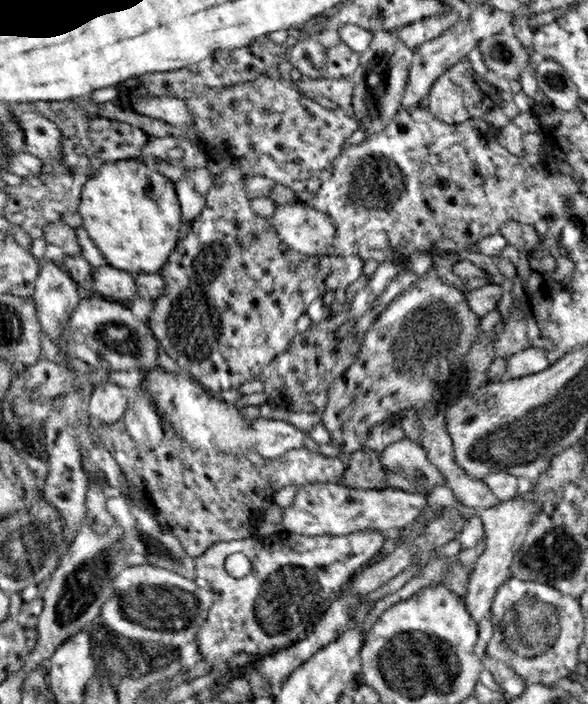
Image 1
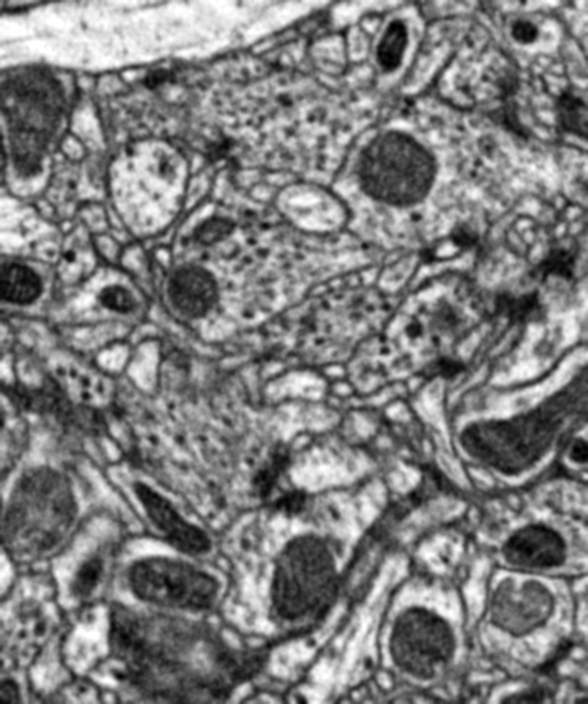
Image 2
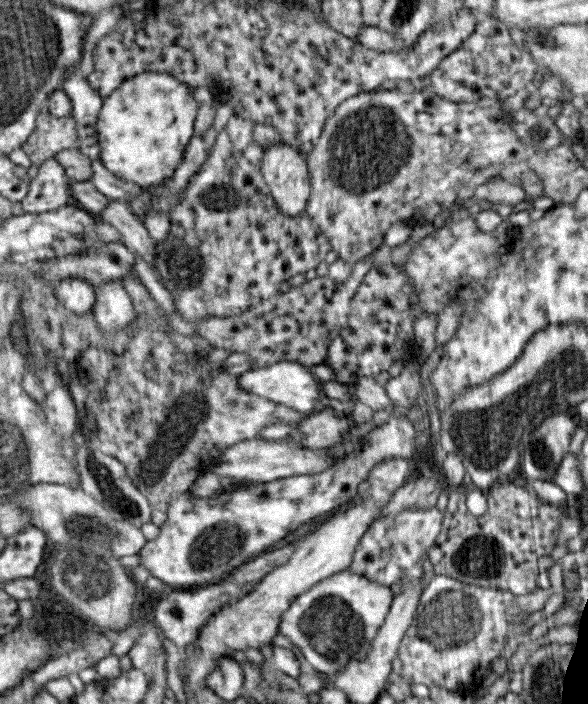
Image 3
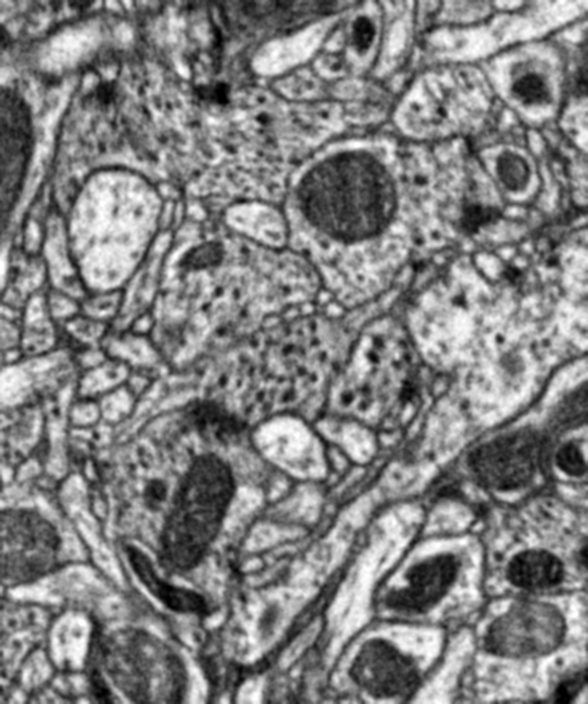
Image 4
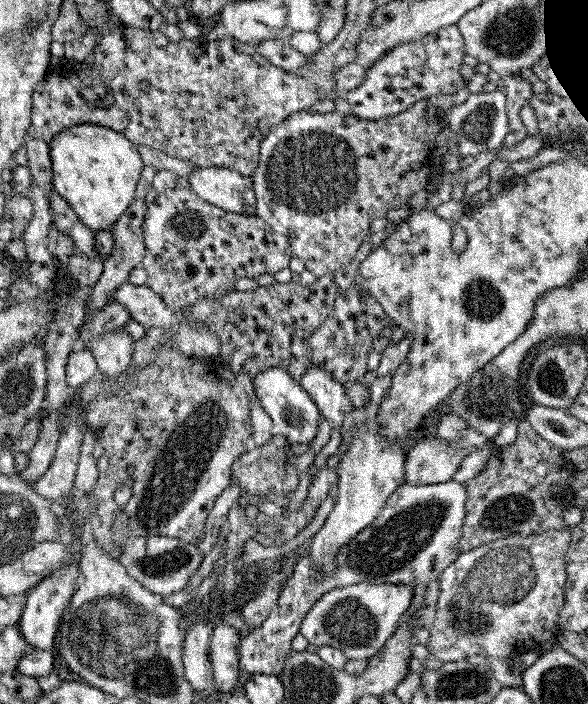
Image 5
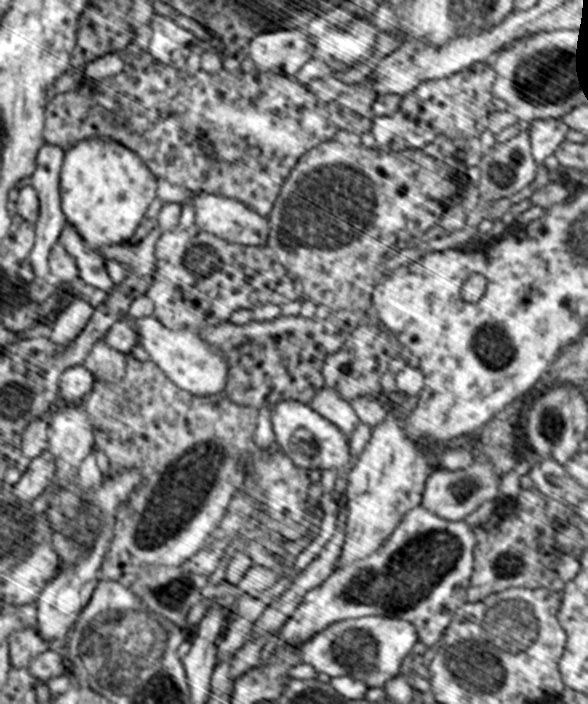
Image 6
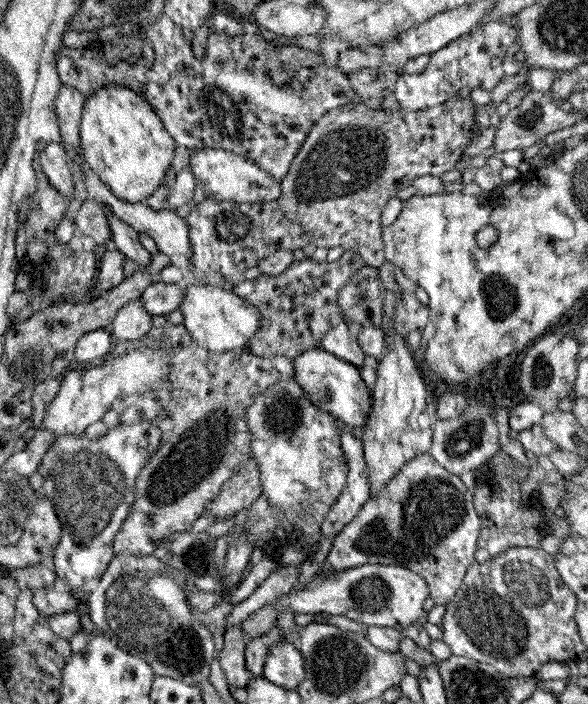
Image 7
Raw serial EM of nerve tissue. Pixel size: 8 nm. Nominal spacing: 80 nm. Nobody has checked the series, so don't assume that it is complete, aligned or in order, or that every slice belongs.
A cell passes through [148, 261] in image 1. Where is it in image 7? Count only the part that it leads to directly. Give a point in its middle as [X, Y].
[123, 141]

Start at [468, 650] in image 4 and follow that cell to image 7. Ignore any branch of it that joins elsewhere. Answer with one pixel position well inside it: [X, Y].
[342, 670]

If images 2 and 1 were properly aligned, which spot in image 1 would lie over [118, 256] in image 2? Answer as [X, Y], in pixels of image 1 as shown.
[104, 287]

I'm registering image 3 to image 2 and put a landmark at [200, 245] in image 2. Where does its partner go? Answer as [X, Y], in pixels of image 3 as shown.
[200, 214]

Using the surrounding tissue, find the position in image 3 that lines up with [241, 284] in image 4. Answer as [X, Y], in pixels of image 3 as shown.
[255, 248]

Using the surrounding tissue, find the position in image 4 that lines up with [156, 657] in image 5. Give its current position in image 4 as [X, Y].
[189, 701]

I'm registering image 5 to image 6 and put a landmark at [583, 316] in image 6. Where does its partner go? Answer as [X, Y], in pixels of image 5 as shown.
[573, 264]

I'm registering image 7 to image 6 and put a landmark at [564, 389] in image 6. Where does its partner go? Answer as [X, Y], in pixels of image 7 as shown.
[559, 345]

